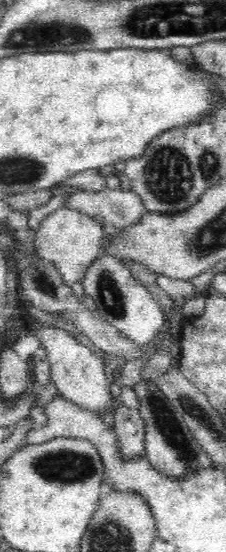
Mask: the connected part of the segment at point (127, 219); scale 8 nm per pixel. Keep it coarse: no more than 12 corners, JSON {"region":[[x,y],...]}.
{"region":[[78,191],[62,207],[117,229],[136,224],[146,209],[131,191]]}

